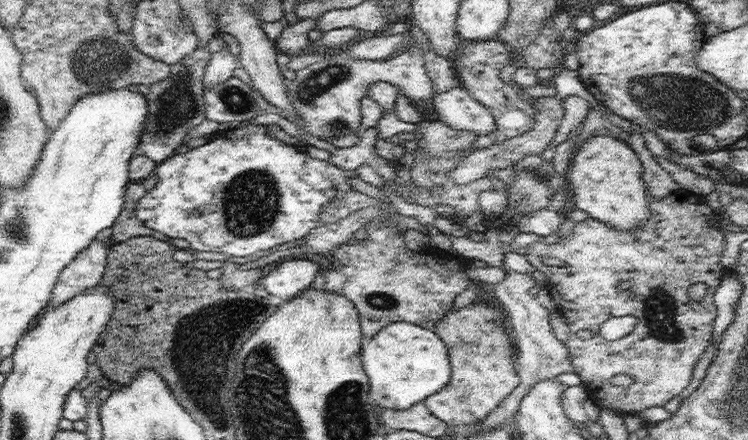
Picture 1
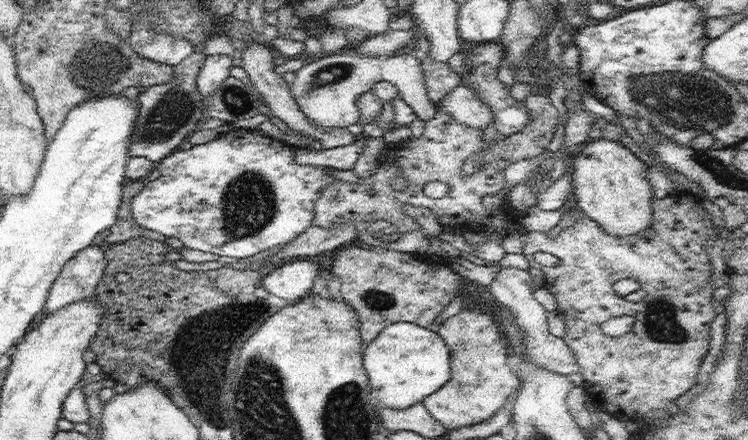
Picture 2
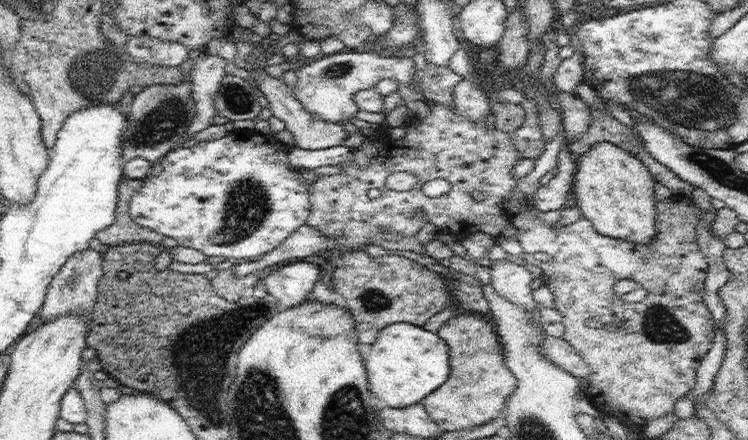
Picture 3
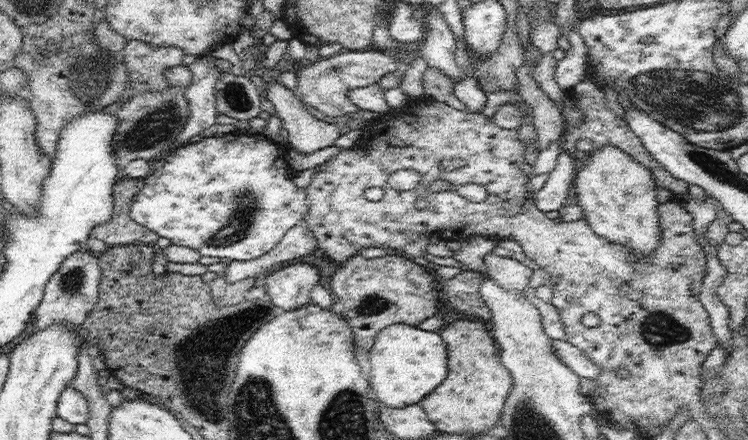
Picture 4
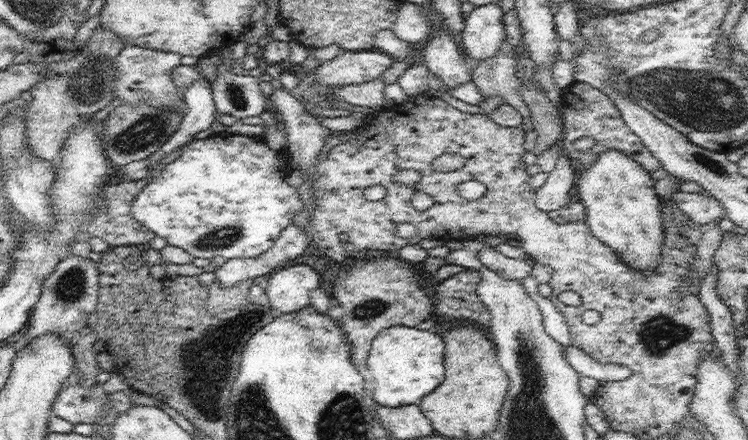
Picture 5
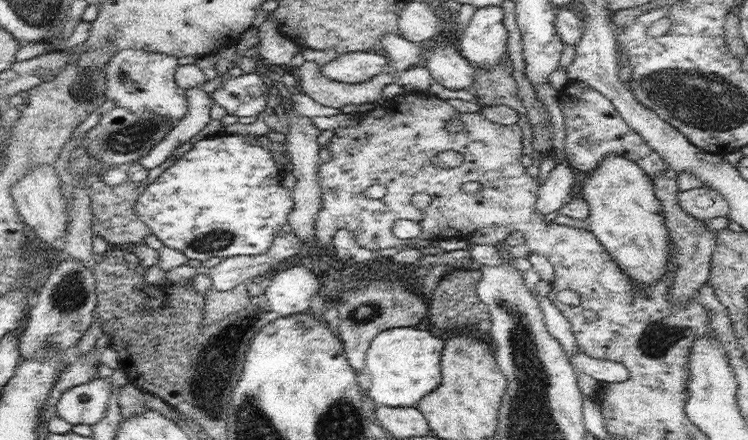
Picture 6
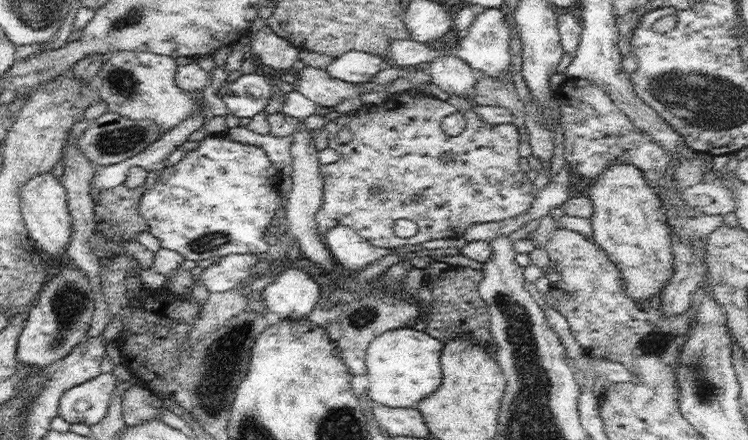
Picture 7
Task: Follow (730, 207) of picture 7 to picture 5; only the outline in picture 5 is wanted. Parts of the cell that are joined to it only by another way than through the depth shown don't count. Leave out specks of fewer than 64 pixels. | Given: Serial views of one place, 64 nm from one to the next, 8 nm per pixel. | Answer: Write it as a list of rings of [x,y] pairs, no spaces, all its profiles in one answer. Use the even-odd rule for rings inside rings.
[[[708,191],[700,193],[682,192],[672,194],[672,200],[694,223],[708,224],[726,217],[726,208],[722,202]]]

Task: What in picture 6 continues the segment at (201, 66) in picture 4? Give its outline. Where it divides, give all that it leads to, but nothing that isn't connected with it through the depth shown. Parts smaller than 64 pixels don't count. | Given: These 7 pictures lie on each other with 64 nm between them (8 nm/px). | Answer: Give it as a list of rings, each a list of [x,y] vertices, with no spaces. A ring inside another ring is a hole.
[[[202,85],[186,89],[185,94],[188,99],[186,116],[174,124],[170,133],[161,142],[137,160],[146,170],[160,166],[178,146],[188,143],[210,122],[212,98],[202,90]]]

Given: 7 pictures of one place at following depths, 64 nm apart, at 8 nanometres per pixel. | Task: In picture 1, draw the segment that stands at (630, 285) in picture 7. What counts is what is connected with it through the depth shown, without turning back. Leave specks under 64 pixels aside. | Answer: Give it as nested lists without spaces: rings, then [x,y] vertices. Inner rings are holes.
[[[594,135],[578,146],[566,172],[579,215],[589,215],[614,230],[632,230],[648,220],[648,187],[634,149],[610,135]]]

